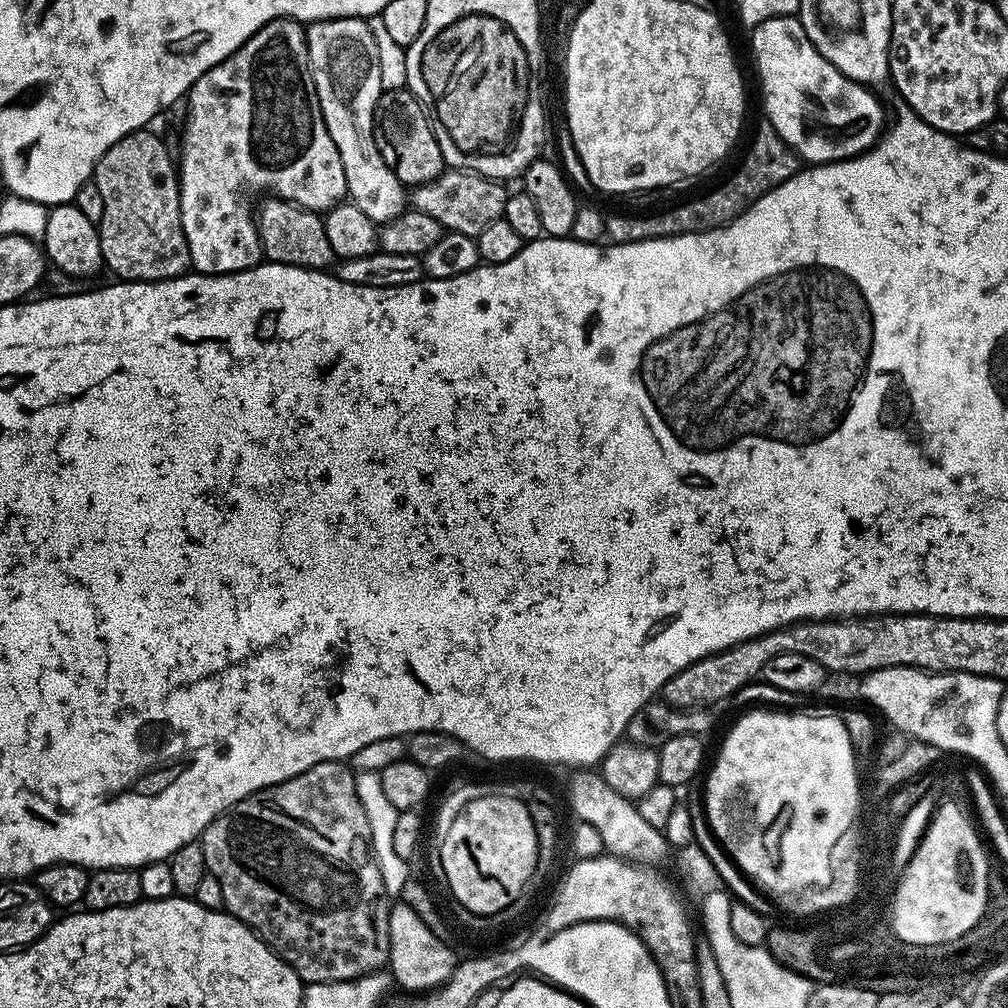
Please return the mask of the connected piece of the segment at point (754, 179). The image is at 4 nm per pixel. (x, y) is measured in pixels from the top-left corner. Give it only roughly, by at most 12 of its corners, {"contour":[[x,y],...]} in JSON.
{"contour":[[764,122],[721,188],[673,212],[611,216],[606,236],[633,244],[709,232],[798,170]]}

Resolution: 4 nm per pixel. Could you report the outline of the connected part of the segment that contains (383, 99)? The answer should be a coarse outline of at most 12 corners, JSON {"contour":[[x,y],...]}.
{"contour":[[407,87],[381,91],[372,133],[405,186],[445,171],[428,113]]}

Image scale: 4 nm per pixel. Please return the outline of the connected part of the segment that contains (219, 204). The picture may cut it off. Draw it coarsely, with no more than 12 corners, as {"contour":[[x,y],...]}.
{"contour":[[271,20],[186,97],[197,273],[261,263],[248,196],[348,196],[301,21]]}

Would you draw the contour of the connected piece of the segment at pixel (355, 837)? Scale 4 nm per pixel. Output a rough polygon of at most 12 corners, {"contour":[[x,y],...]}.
{"contour":[[327,760],[199,841],[305,985],[388,964],[356,772]]}

